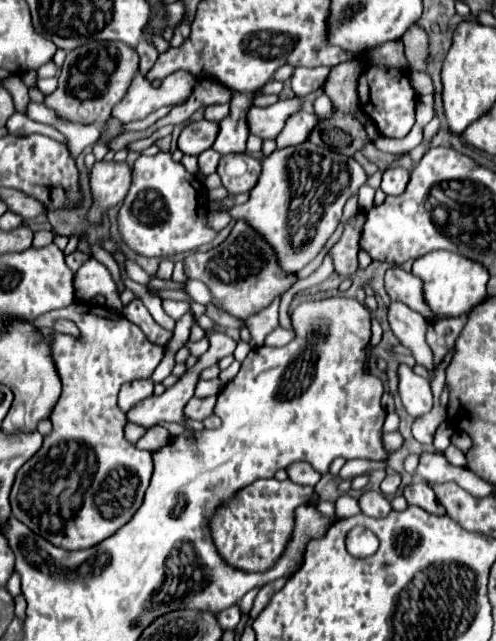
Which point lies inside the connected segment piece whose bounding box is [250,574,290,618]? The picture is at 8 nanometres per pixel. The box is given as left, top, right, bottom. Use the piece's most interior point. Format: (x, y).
(269, 590)

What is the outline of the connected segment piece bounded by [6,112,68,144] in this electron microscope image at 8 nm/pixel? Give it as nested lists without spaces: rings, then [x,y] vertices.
[[[14,112],[6,124],[8,132],[10,134],[16,134],[16,136],[28,136],[28,134],[44,134],[44,136],[50,136],[62,144],[68,144],[66,136],[62,132],[58,132],[56,128],[48,126],[48,124],[40,124],[40,122],[34,122],[30,120],[26,114],[22,112]]]

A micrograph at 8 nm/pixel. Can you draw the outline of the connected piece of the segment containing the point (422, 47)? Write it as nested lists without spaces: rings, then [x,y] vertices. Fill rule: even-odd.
[[[410,28],[406,36],[402,38],[406,46],[406,58],[412,70],[424,70],[426,68],[426,58],[428,58],[428,34],[420,28]]]

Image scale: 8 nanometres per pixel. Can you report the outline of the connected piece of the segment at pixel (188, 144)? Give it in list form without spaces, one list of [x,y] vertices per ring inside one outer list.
[[[200,120],[200,122],[190,122],[180,138],[178,138],[178,148],[184,152],[184,154],[202,154],[204,150],[212,148],[214,140],[216,140],[216,134],[218,134],[218,124],[214,122],[206,122],[206,120]]]

